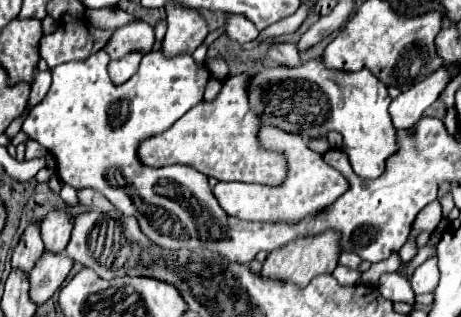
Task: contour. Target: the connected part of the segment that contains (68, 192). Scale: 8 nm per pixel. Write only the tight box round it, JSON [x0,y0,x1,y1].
[60,184,80,206]

